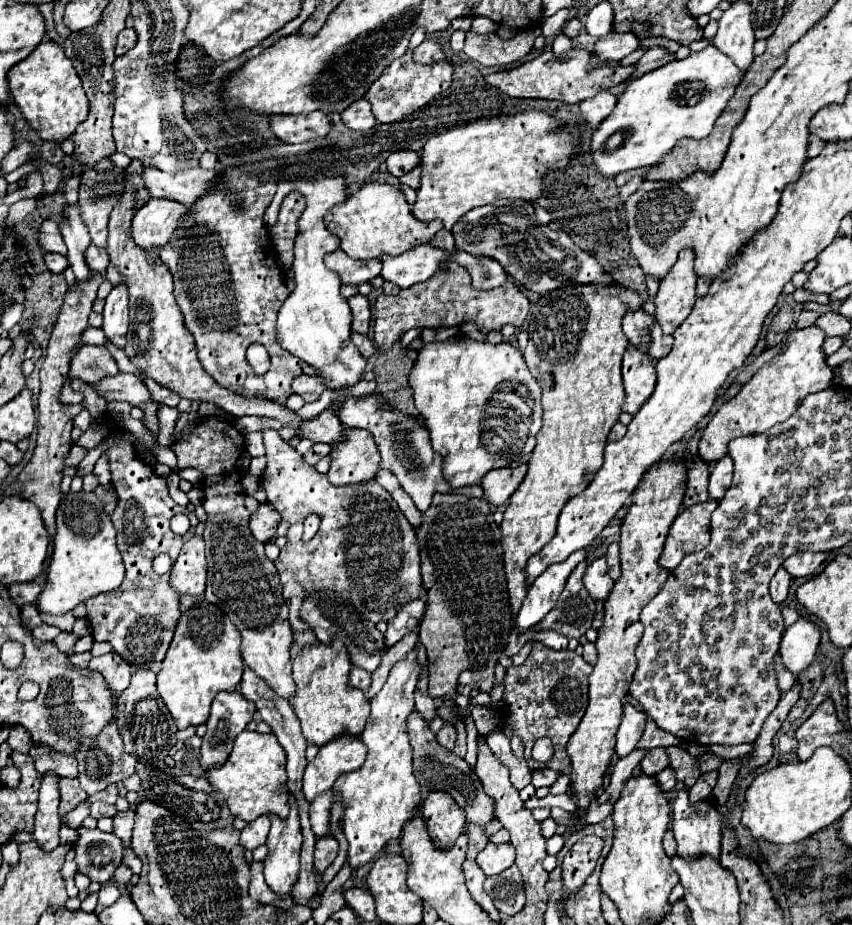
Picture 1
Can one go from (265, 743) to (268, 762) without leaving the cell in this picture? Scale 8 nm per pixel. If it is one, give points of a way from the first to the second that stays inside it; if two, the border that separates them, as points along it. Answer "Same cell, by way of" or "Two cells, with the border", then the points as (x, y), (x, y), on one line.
Same cell, by way of (267, 752)

